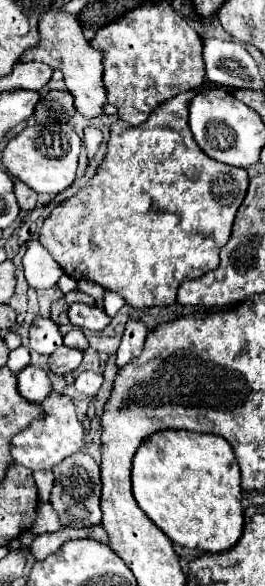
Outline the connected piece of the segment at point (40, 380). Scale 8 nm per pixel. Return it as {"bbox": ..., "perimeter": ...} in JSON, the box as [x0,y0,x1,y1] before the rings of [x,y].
{"bbox":[17,366,51,404],"perimeter":[[[27,366],[23,372],[17,374],[19,380],[19,394],[35,404],[41,404],[51,394],[51,380],[45,370],[39,366]]]}

